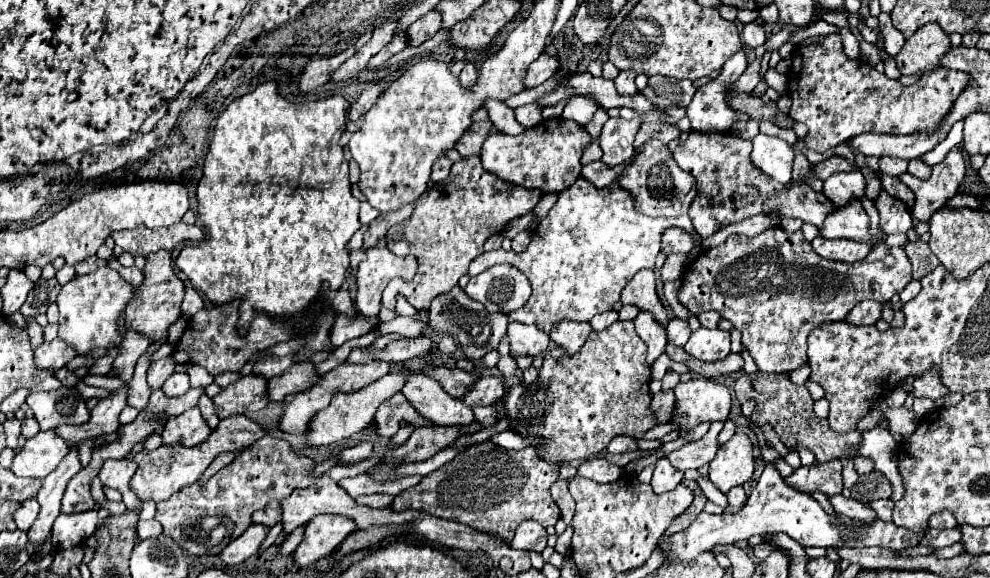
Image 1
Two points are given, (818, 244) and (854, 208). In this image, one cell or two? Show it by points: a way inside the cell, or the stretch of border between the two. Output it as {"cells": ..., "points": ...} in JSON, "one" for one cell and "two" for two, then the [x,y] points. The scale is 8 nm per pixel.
{"cells":"two","points":[[819,235],[821,238],[826,239],[846,238],[851,240],[858,240],[861,242],[868,242],[872,247]]}

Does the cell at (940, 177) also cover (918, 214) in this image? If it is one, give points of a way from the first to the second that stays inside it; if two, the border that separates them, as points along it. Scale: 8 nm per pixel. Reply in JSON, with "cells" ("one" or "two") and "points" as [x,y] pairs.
{"cells":"one","points":[[923,203]]}

